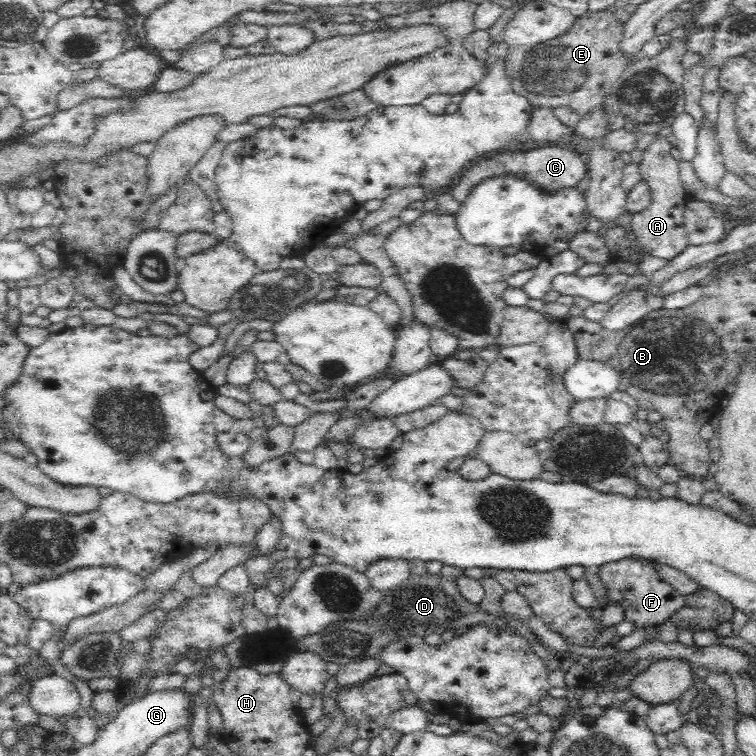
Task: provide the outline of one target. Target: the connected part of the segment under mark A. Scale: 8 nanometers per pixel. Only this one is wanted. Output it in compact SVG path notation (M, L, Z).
M658 138L643 152L643 161L639 164L639 169L642 179L651 190L651 201L644 210L633 213L630 223L632 232L638 237L640 244L648 249L648 254L668 261L672 261L688 246L683 212L689 199L678 177L679 158L672 157L670 149L671 143L668 138Z

